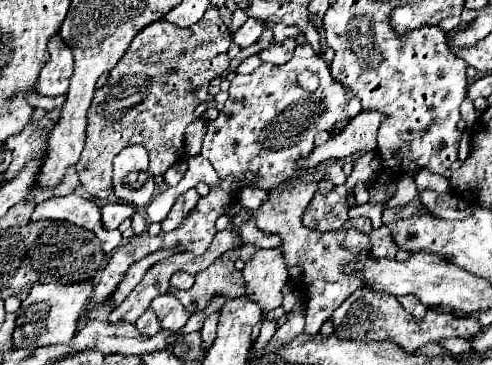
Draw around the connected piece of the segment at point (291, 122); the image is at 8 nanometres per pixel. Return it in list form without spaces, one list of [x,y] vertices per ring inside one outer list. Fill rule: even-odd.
[[[309,45],[297,47],[293,59],[283,65],[263,63],[251,75],[237,75],[231,81],[229,99],[225,101],[225,107],[221,109],[219,117],[207,123],[207,133],[201,147],[201,155],[211,161],[221,183],[211,187],[209,195],[199,197],[197,205],[185,217],[185,223],[177,229],[169,233],[159,233],[157,237],[135,235],[127,239],[125,245],[111,255],[107,267],[103,269],[99,283],[93,289],[93,297],[85,309],[85,315],[111,301],[123,275],[133,263],[141,261],[143,257],[157,251],[173,249],[179,249],[181,253],[203,255],[217,233],[217,217],[227,211],[227,205],[235,205],[241,187],[247,187],[243,175],[251,173],[253,177],[257,177],[249,183],[249,187],[259,187],[267,191],[277,189],[291,177],[297,177],[297,163],[309,159],[317,133],[327,129],[331,131],[335,127],[337,119],[343,115],[343,103],[347,103],[347,99],[343,97],[343,87],[331,77],[327,63]],[[301,71],[313,71],[319,75],[317,91],[311,93],[299,85],[297,75]]]

